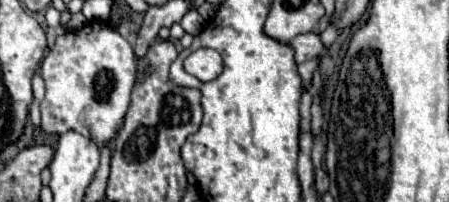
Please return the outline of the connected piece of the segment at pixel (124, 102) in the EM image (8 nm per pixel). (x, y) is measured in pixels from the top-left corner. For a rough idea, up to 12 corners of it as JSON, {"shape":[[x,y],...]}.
{"shape":[[103,21],[41,65],[43,129],[111,143],[137,63]]}

